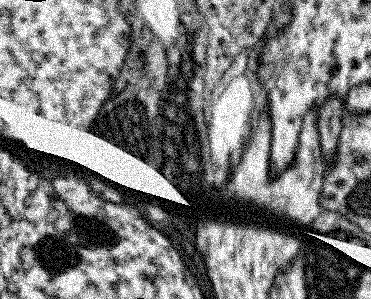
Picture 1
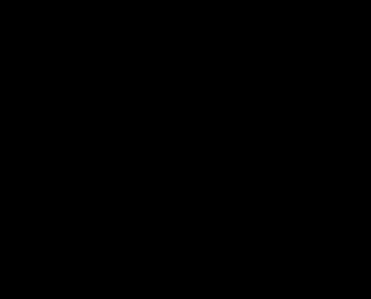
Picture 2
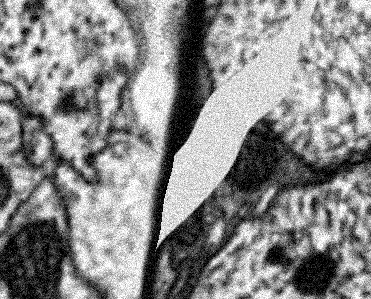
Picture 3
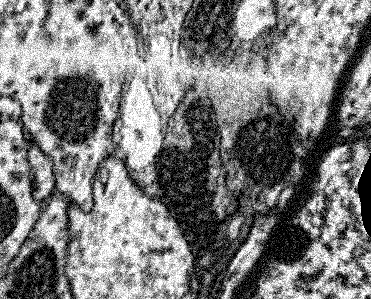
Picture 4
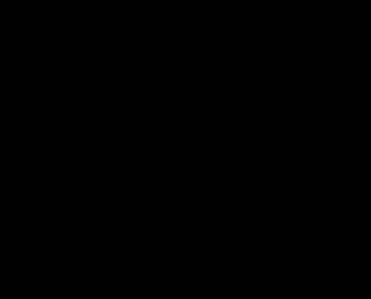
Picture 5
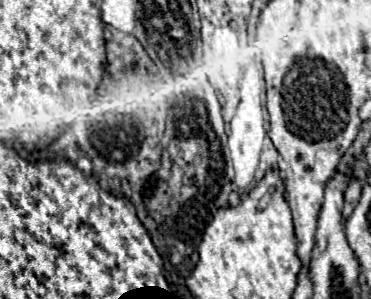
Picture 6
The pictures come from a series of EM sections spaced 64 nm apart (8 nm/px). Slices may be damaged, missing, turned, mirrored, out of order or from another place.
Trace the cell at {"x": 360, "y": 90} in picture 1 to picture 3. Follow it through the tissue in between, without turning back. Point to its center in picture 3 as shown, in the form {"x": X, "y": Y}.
{"x": 2, "y": 93}

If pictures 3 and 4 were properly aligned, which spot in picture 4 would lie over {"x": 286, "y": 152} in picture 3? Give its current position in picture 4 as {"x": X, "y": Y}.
{"x": 299, "y": 153}

